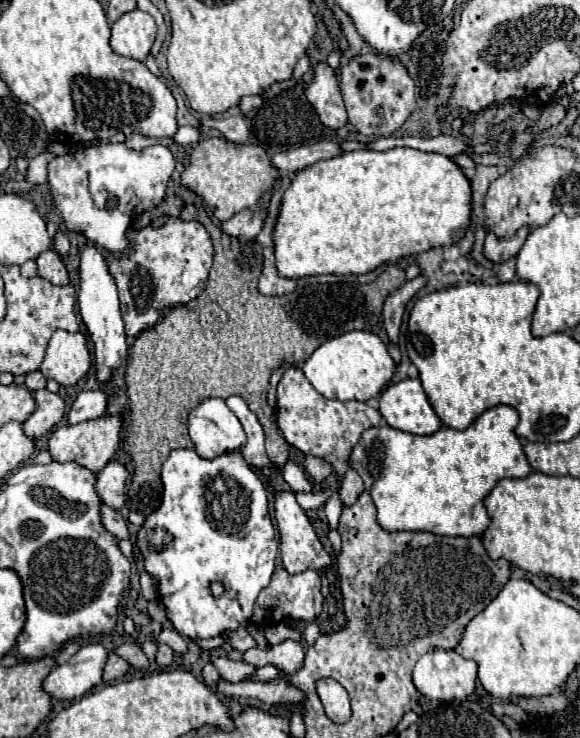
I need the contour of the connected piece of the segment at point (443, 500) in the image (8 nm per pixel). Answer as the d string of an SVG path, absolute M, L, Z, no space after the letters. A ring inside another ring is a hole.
M496 405L484 411L468 429L458 431L442 427L432 435L412 435L394 427L372 427L360 435L360 441L350 453L348 465L364 479L366 491L370 491L378 509L378 523L386 531L430 531L434 535L482 535L490 517L484 507L486 495L506 477L528 477L532 473L526 461L524 447L514 433L518 425L518 413L510 405Z

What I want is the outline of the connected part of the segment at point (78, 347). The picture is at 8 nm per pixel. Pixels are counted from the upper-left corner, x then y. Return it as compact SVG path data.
M60 329L50 339L40 371L46 379L54 379L60 385L68 387L76 385L88 373L90 365L92 359L86 337L80 331L68 333Z

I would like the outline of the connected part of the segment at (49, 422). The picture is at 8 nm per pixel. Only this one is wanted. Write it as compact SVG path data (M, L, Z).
M40 389L34 393L38 409L24 421L24 431L28 437L42 437L46 435L56 423L62 421L66 413L66 401L58 393L50 393L48 389Z

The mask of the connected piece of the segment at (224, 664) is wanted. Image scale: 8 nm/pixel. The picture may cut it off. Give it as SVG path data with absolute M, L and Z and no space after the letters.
M216 657L216 659L212 659L212 663L218 667L220 677L226 679L226 681L230 681L230 683L242 681L244 677L248 677L248 675L254 673L254 667L246 665L244 661L230 661L226 657Z

